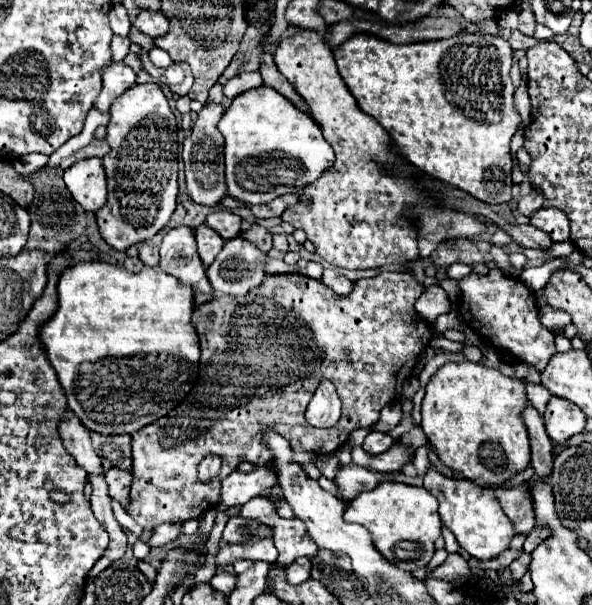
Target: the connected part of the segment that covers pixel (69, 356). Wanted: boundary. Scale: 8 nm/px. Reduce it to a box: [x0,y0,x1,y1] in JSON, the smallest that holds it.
[38,262,200,434]

